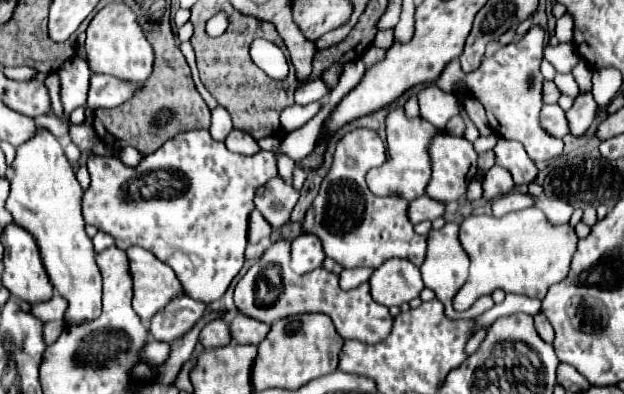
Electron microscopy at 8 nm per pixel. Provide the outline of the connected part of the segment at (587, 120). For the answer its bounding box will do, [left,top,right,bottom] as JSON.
[567,94,597,136]

